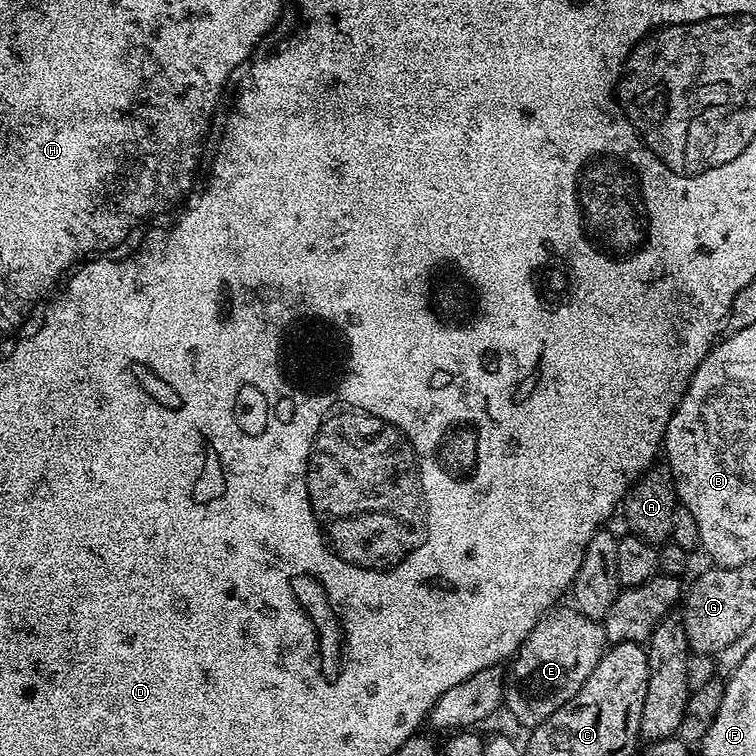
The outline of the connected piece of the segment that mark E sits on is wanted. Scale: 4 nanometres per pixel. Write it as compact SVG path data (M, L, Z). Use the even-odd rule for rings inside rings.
M571 606L551 609L517 650L512 669L507 669L503 707L518 723L525 724L525 729L535 728L582 690L605 651L603 623L586 618Z

